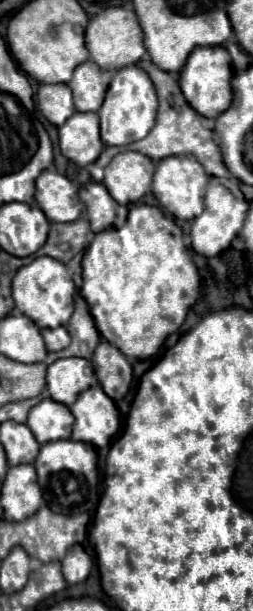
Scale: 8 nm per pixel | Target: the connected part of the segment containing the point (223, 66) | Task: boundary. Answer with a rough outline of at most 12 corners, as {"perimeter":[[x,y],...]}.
{"perimeter":[[224,47],[190,53],[180,89],[204,117],[232,105],[232,65]]}

